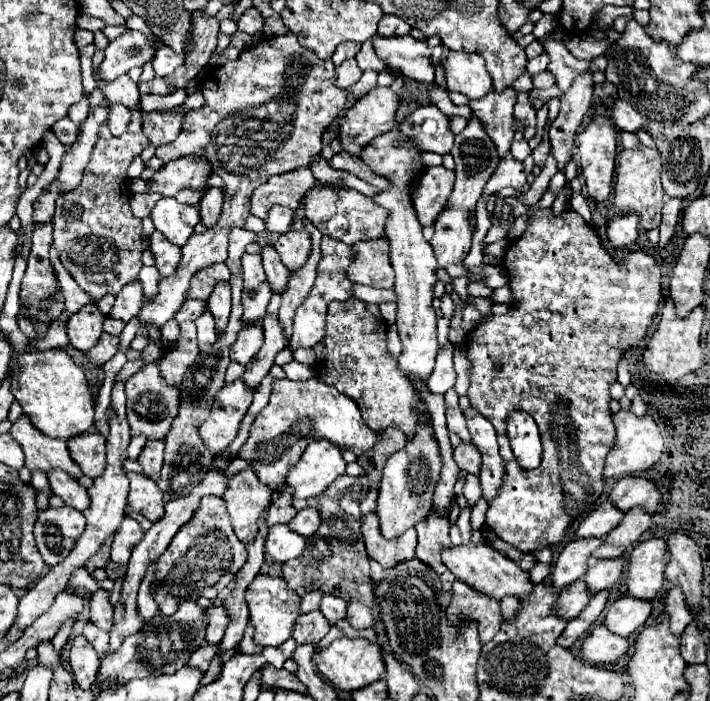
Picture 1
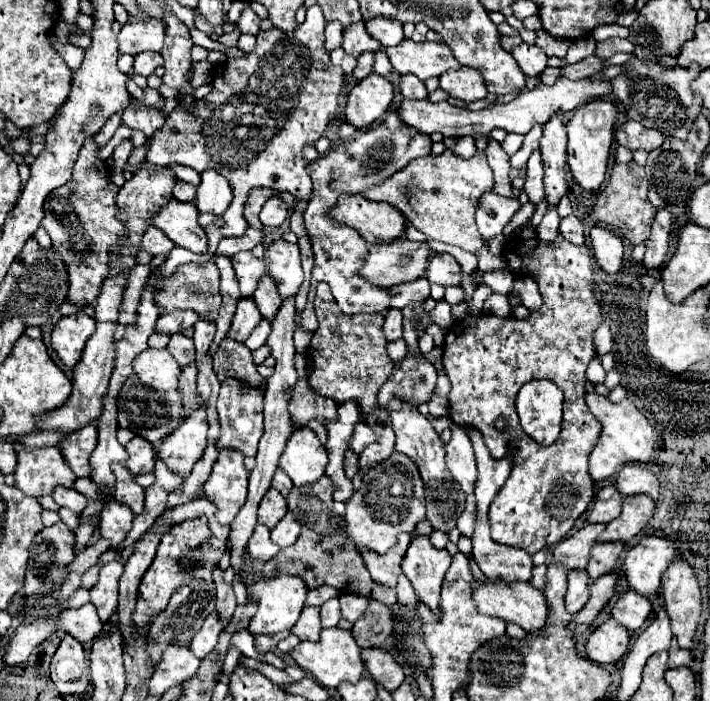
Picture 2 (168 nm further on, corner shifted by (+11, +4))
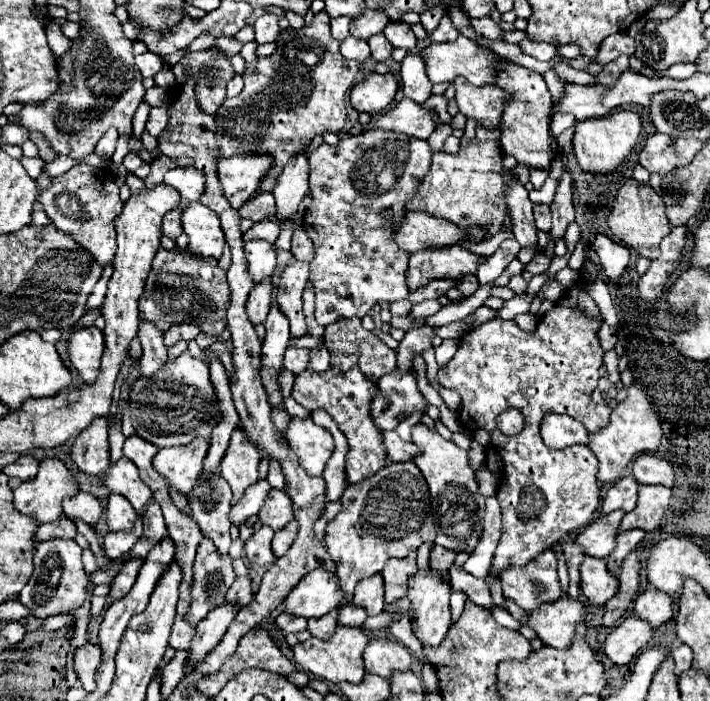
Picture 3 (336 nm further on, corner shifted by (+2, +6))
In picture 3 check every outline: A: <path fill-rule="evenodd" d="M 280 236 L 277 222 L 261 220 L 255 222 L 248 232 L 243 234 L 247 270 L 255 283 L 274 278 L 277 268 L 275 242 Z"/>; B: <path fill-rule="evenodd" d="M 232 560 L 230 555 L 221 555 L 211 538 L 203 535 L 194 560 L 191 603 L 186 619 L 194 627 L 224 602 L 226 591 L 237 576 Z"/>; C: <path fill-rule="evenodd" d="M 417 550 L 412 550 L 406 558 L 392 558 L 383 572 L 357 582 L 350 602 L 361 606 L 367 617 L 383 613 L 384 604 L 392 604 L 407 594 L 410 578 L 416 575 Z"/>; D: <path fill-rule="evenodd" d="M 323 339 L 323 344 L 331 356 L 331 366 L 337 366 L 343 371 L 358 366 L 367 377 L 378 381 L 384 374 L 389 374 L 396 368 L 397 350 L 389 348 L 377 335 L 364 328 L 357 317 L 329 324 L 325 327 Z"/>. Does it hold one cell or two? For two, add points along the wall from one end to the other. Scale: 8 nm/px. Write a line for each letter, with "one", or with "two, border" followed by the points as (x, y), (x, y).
A: two, border (244, 242), (247, 239), (257, 237), (273, 243)
B: one
C: two, border (381, 573), (384, 588), (385, 602)
D: one

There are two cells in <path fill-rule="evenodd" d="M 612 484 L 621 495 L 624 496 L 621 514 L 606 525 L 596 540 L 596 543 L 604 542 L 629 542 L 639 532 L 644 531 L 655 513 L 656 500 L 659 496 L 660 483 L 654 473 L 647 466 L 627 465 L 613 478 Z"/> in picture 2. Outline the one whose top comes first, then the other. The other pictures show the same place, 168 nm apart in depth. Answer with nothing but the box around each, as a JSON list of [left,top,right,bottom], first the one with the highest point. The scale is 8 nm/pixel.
[[612,465,660,501],[596,494,656,542]]

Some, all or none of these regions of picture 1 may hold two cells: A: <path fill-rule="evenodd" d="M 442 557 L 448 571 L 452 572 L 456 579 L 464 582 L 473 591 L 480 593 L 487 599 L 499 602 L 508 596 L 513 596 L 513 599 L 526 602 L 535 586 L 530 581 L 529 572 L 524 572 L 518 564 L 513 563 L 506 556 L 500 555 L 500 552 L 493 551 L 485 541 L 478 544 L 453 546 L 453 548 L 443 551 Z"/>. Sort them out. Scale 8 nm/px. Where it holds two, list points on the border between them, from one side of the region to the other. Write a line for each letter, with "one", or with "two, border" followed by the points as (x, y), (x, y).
A: one

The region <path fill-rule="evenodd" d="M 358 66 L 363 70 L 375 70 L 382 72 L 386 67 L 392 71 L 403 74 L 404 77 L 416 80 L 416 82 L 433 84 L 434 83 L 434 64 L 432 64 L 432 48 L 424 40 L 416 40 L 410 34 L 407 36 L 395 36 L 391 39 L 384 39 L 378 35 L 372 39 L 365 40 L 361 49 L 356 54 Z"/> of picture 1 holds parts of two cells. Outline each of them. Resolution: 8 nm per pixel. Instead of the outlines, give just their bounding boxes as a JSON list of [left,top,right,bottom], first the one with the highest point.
[[372,34,434,83],[355,39,387,72]]

